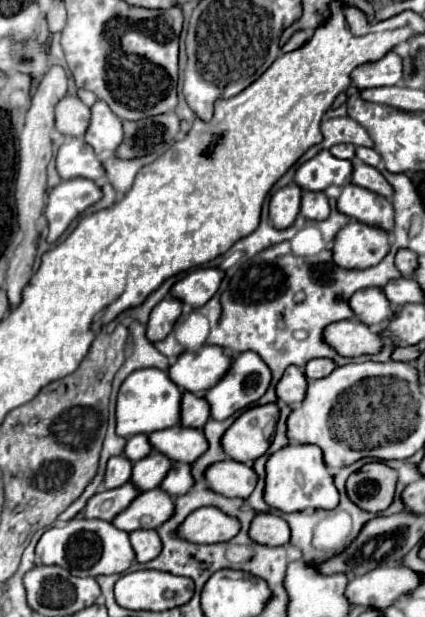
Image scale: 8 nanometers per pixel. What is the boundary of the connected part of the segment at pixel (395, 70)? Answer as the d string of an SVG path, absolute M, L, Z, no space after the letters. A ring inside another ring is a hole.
M389 52L377 62L363 64L351 72L351 84L359 90L395 86L403 78L403 60Z

